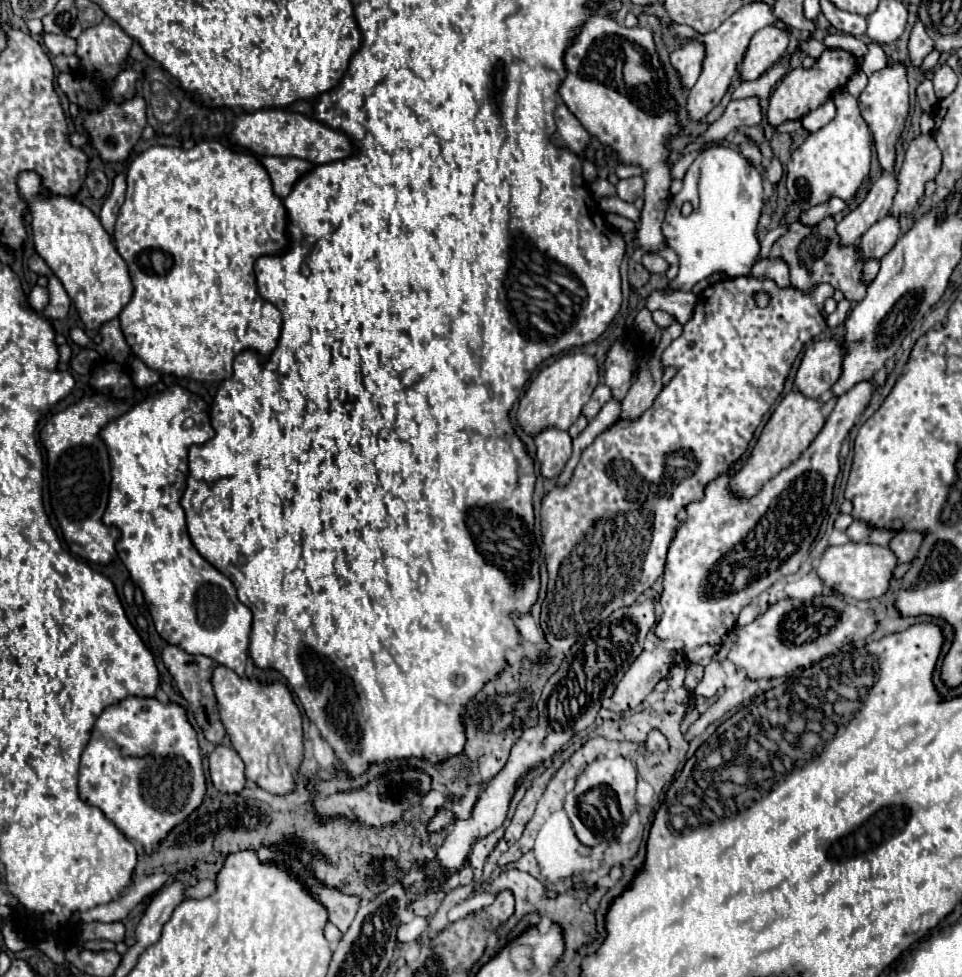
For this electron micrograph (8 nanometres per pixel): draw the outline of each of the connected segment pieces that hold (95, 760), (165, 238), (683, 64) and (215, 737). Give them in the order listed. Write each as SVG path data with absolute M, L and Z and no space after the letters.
M127 696L107 706L81 754L79 796L85 804L97 806L107 820L143 848L157 844L205 798L197 732L189 724L185 708L175 702L163 704L157 696Z
M201 142L191 150L169 148L169 146L151 146L149 150L139 154L129 166L125 202L119 210L117 226L115 226L115 248L117 248L119 256L127 262L129 276L133 282L133 296L131 296L129 304L121 310L119 322L121 322L121 332L127 340L127 344L131 346L131 350L135 352L135 356L139 356L149 368L153 368L157 372L173 374L177 378L203 380L203 382L223 382L223 380L231 378L233 358L247 348L253 348L261 356L267 358L271 354L271 350L277 346L277 340L281 334L281 314L271 302L255 300L257 286L255 286L253 262L263 254L279 254L287 248L285 224L287 224L287 212L285 212L281 198L271 194L271 180L269 180L265 168L249 152L233 150L219 142Z
M689 42L685 48L671 52L671 66L677 70L681 88L691 90L701 74L701 60L705 58L705 46L701 42Z
M167 644L163 648L163 664L165 668L171 672L171 676L175 678L183 698L191 704L193 708L193 714L195 714L195 720L197 724L203 728L207 740L211 740L213 744L219 744L221 738L225 736L225 728L223 724L219 722L219 716L217 716L217 706L215 706L215 696L213 696L213 686L211 686L211 672L215 668L215 662L207 656L193 656L193 654L187 654L183 648L179 646L173 646L173 644Z

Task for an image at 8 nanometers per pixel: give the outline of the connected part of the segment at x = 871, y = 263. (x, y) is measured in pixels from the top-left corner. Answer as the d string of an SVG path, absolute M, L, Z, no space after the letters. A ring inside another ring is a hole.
M867 260L867 262L863 264L861 282L863 282L863 284L869 284L869 282L877 276L877 272L879 272L879 260Z

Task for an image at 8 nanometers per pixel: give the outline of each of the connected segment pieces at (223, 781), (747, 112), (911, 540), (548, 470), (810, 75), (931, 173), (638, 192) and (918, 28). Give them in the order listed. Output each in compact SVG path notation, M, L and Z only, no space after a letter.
M215 746L209 756L209 776L221 794L237 794L245 788L245 766L231 746Z
M757 96L729 102L725 114L717 122L713 122L703 134L699 134L691 144L687 144L683 154L699 150L699 148L703 148L709 142L723 140L735 128L741 128L741 126L761 126L761 122L763 122L763 112L761 112L761 104L759 104Z
M897 532L889 542L889 550L895 554L897 564L911 562L913 556L917 554L917 548L921 546L921 540L923 534L919 532Z
M547 428L535 436L537 462L543 478L557 478L571 456L571 438L567 432Z
M825 50L821 54L821 58L817 60L817 64L813 68L809 68L809 70L793 68L789 74L785 74L781 78L781 82L775 88L775 92L771 94L769 108L767 108L767 120L773 126L779 126L785 120L803 118L809 110L815 110L823 102L827 102L835 90L843 88L845 80L849 80L849 76L855 70L857 70L857 60L855 60L853 54L849 54L845 50Z
M919 134L907 148L905 162L897 174L897 194L891 206L891 216L911 214L923 198L923 186L941 170L941 150L933 136Z
M633 176L633 178L627 178L627 180L619 180L617 196L625 202L635 202L639 196L643 196L643 188L645 188L643 176Z
M921 20L915 22L913 30L911 30L911 38L909 38L909 56L913 60L915 66L921 66L923 58L933 50L933 40L929 38L929 34L925 32L925 26Z

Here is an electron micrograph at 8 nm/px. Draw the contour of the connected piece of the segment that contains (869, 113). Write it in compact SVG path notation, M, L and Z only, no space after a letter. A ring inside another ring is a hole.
M893 62L885 66L883 70L877 70L869 76L867 88L859 96L859 110L865 122L869 124L873 136L875 136L875 146L877 146L877 156L879 164L883 170L893 172L895 168L895 144L903 132L905 118L909 112L909 84L907 84L907 72L903 62Z

